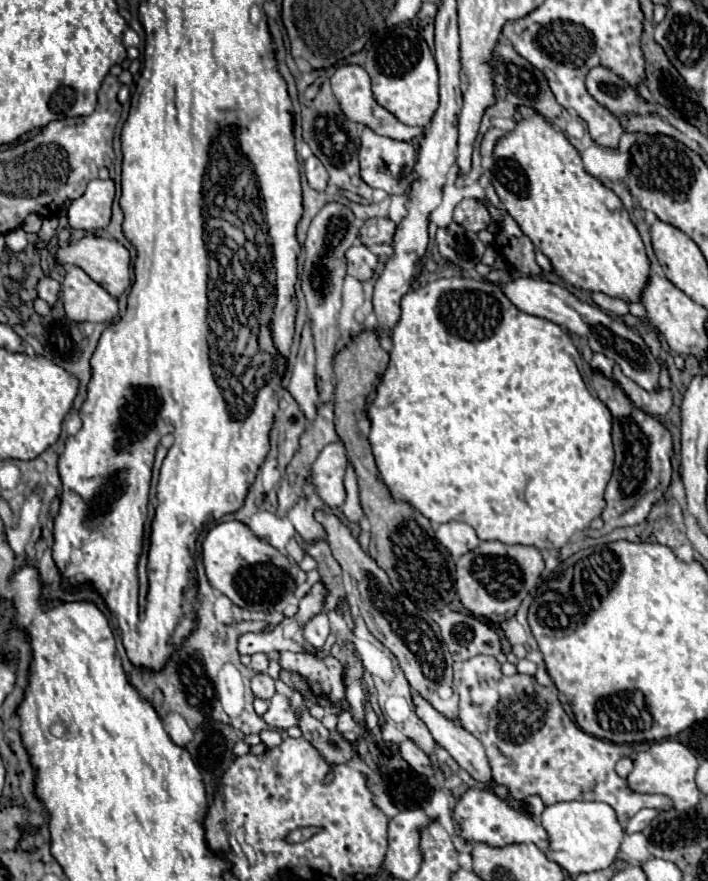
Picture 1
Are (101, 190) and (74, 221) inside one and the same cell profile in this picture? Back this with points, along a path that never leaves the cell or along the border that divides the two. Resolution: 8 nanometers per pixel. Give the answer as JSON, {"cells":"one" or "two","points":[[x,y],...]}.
{"cells":"one","points":[[91,207]]}

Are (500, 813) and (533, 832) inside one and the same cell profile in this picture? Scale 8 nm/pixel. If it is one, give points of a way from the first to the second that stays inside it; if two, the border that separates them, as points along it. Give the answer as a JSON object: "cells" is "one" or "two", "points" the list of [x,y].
{"cells":"one","points":[[516,827]]}

